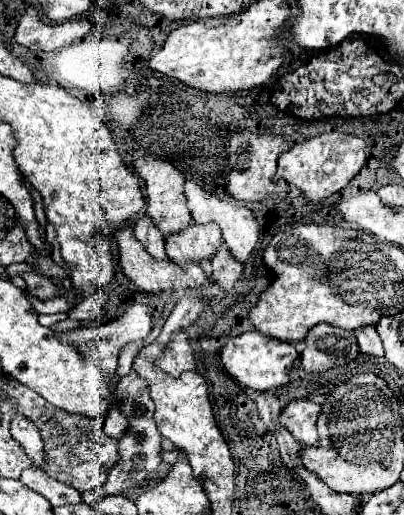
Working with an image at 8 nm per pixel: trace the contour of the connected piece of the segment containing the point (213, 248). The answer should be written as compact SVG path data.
M190 222L184 232L166 238L166 254L184 268L188 262L210 262L222 244L222 232L216 224Z

